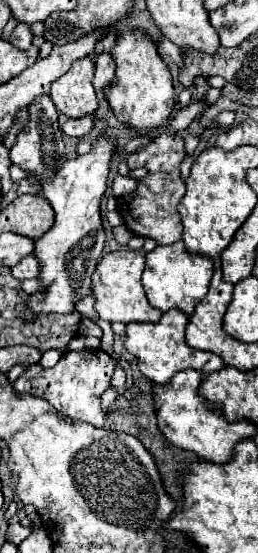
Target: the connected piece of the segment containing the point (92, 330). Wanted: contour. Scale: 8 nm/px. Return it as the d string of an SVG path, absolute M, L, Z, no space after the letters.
M83 318L79 328L79 334L84 337L92 336L101 339L103 336L103 331L93 320Z

